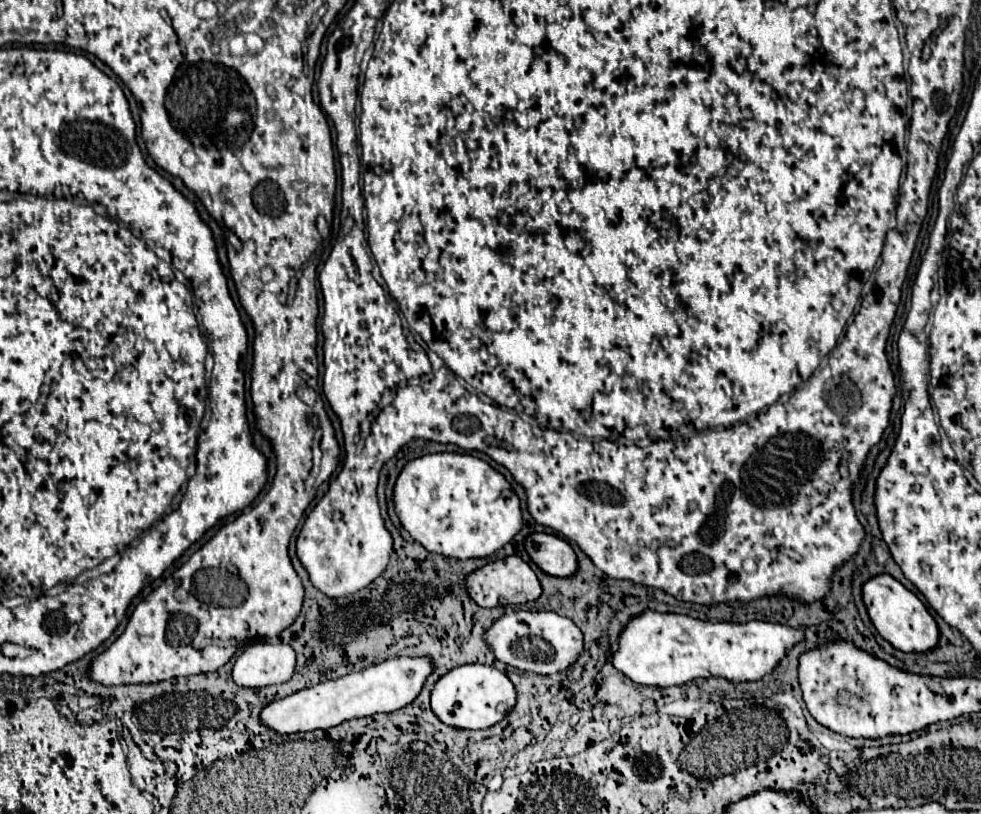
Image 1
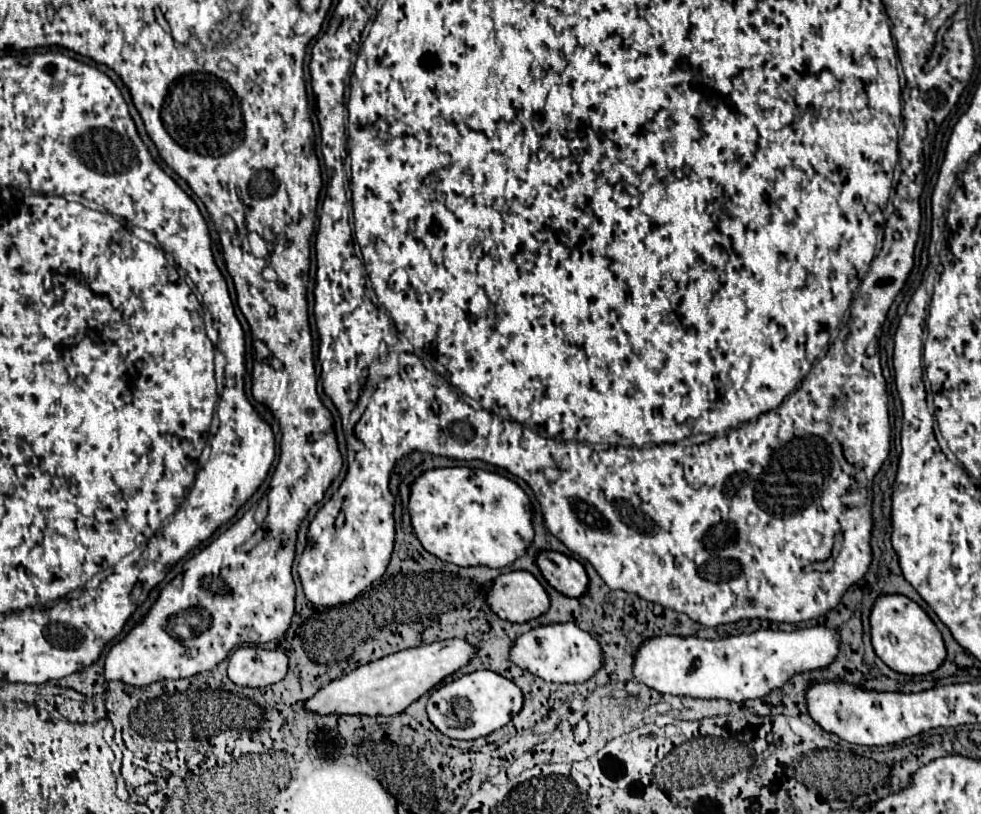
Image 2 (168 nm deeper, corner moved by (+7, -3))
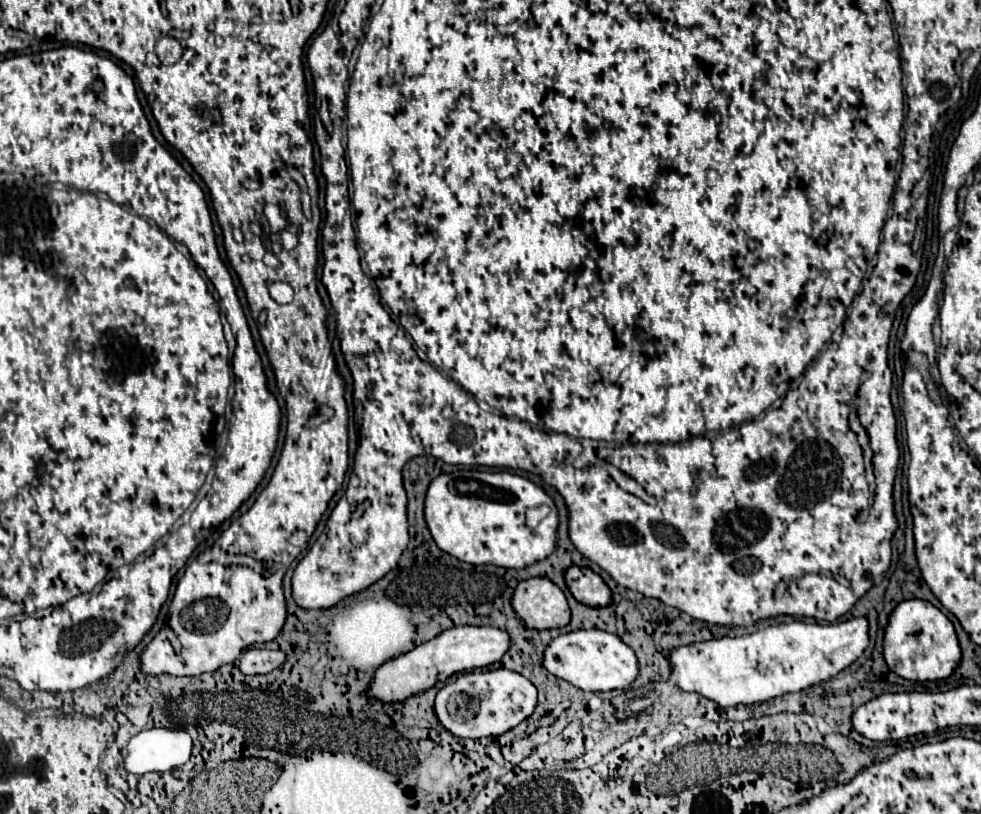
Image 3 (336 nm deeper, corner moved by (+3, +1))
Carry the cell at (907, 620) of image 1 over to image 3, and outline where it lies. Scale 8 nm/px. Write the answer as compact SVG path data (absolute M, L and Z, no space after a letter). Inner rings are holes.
M906 600L894 608L884 634L884 658L888 668L914 682L944 680L960 664L962 652L954 624L930 602Z

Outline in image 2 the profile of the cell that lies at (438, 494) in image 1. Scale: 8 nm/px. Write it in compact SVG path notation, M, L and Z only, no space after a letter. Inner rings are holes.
M452 466L422 472L408 498L410 524L420 544L456 566L504 568L524 554L532 542L532 504L524 490L496 472Z

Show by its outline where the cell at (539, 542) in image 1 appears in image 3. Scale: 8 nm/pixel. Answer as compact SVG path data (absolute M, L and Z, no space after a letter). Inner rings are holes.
M578 566L568 568L566 582L574 598L586 606L610 606L612 604L610 588L590 568L578 568Z

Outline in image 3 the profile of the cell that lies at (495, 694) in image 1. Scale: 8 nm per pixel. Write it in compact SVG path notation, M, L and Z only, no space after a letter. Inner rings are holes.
M506 668L474 670L460 674L436 694L436 716L446 730L460 738L484 738L518 726L534 712L536 704L536 686L522 674Z

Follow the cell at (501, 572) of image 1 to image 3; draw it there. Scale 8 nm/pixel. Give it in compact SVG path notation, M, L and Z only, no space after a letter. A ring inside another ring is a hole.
M548 578L522 580L512 596L512 608L528 628L552 630L570 622L570 606L564 592Z

